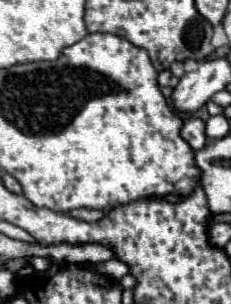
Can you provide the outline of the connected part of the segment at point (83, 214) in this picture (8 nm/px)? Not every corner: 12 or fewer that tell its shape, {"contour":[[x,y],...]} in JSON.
{"contour":[[72,210],[70,216],[84,222],[98,222],[104,210]]}

